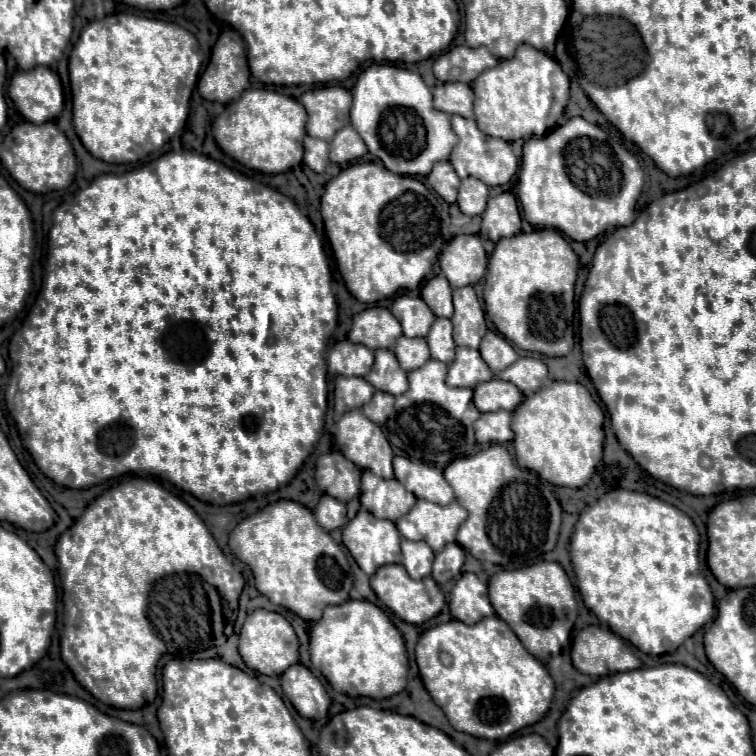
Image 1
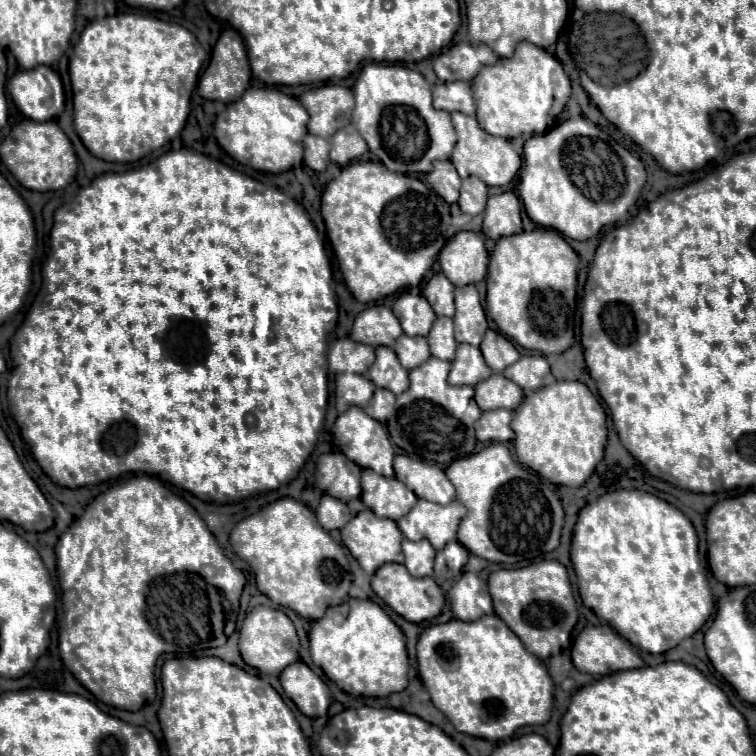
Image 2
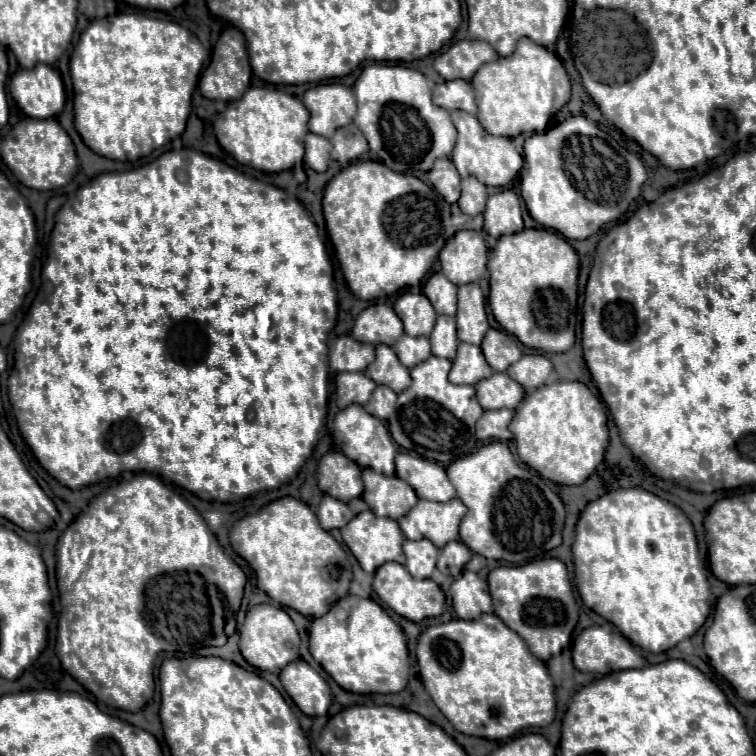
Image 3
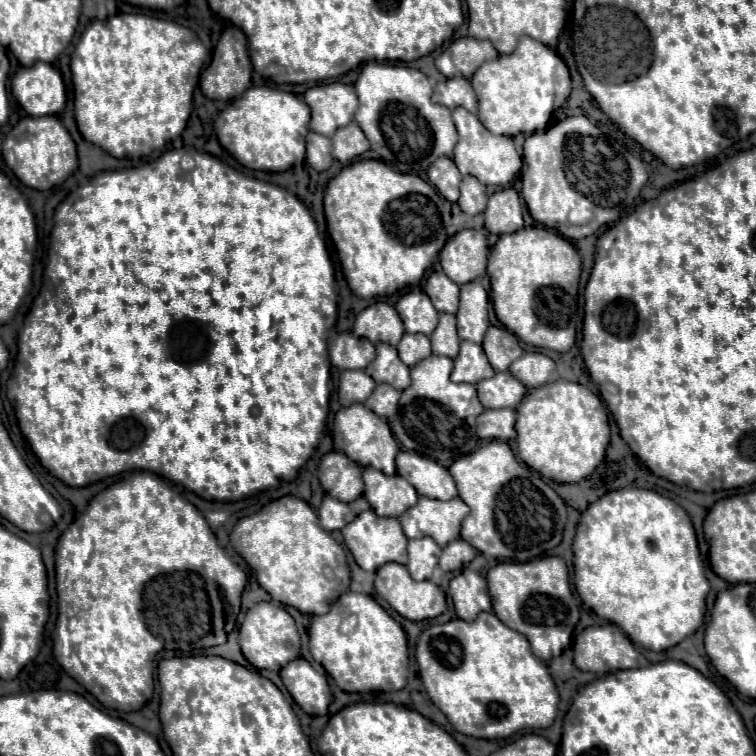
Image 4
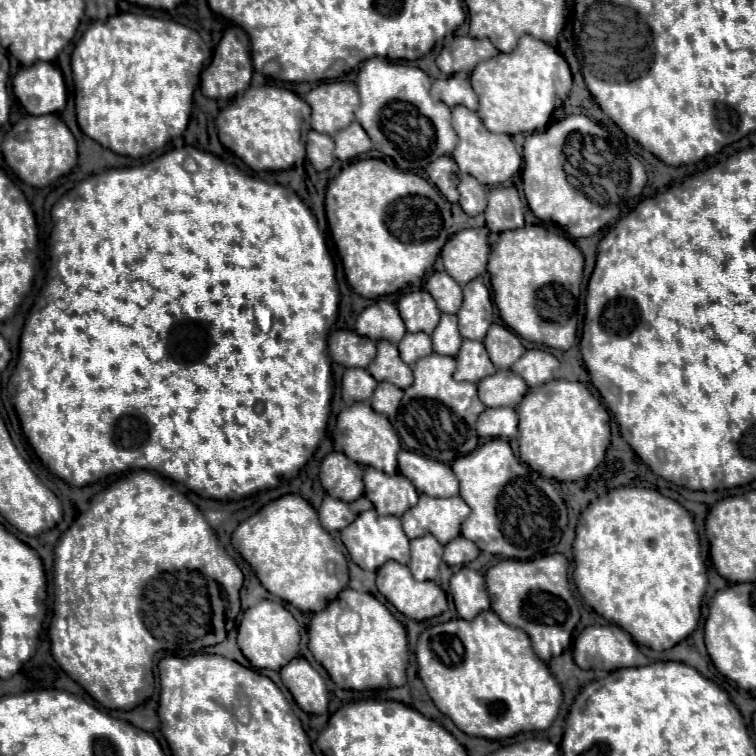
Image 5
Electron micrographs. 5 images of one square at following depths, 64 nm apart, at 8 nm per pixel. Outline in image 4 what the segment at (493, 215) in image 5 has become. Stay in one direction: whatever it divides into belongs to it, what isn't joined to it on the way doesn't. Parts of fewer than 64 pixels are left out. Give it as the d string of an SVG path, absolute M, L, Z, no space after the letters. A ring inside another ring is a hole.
M506 188L500 192L494 192L488 200L488 208L484 212L486 218L486 230L490 234L502 236L516 232L524 226L522 220L522 208L520 198L514 188Z

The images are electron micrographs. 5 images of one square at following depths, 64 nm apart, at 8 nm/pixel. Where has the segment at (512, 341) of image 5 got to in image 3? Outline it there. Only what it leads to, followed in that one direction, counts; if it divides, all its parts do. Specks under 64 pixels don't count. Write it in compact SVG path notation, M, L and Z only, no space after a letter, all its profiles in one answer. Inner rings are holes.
M490 328L482 340L482 352L494 372L506 372L510 364L520 360L522 352L514 336Z

